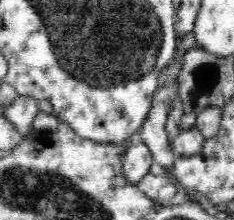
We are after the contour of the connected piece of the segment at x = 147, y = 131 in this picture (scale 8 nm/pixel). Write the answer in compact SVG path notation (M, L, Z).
M177 79L158 87L153 96L151 109L147 114L140 130L140 140L152 153L153 159L163 166L172 170L173 162L177 154L173 151L172 144L169 144L166 120L172 110L172 102L179 96Z

